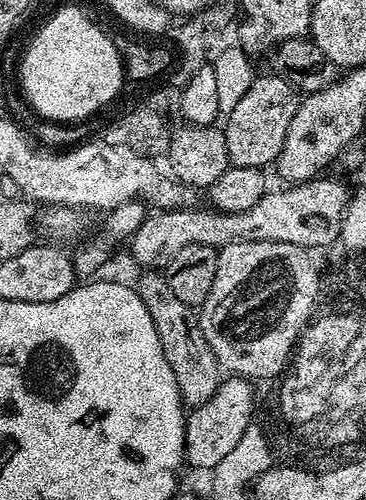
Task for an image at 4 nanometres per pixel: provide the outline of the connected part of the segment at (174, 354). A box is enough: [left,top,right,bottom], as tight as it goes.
[136,271,222,408]

